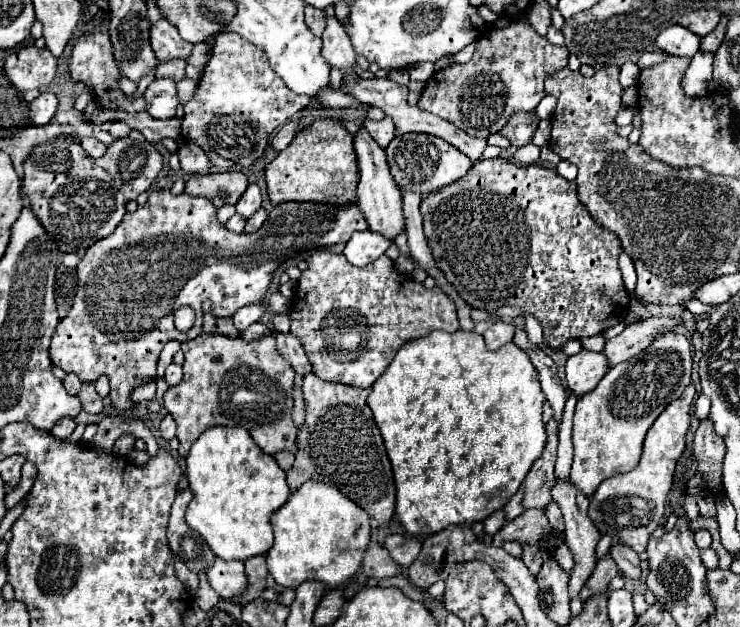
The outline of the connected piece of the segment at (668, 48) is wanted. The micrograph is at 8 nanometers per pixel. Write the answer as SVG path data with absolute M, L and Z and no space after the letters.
M676 24L676 26L668 26L666 30L662 30L656 40L654 40L656 48L672 54L672 56L688 56L692 58L698 50L700 50L700 36L692 34L688 28Z

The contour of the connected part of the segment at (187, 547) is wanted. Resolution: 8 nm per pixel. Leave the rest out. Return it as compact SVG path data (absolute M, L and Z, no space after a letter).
M184 490L178 492L172 510L170 510L170 522L166 528L166 536L168 536L168 544L170 550L196 574L206 572L206 566L210 566L210 562L214 562L214 552L206 546L206 542L192 532L186 522L184 522L184 510L188 506L188 502L192 500L192 492Z

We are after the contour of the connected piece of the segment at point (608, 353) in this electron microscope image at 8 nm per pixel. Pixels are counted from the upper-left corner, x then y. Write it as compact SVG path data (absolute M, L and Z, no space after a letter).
M648 318L644 322L626 326L622 334L606 340L606 344L604 344L602 354L610 362L608 368L634 358L638 352L642 352L652 342L652 338L660 330L664 330L664 328L666 330L672 330L680 322L682 322L680 318Z

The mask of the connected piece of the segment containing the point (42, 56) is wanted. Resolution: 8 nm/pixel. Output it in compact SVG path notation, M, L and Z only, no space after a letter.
M35 45L18 48L8 56L6 66L12 68L10 82L20 90L28 92L32 88L48 86L56 76L56 58L46 48L36 48Z

